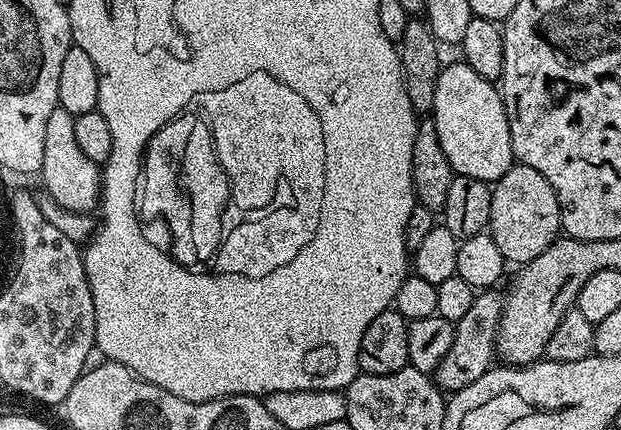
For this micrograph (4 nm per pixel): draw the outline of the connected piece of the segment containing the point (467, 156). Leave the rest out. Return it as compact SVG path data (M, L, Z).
M455 61L455 65L443 67L436 79L432 120L436 135L440 135L440 147L444 147L444 155L448 155L448 163L457 176L487 183L499 181L515 164L508 115L499 86L484 79L484 75L476 75L465 61Z

